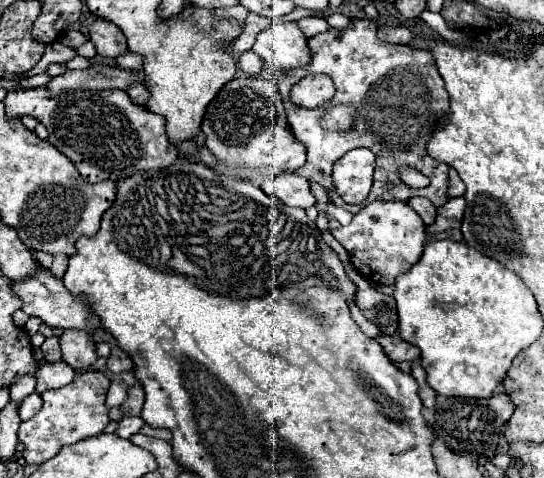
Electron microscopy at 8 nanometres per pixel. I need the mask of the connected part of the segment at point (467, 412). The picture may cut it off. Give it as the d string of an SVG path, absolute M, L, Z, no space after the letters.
M494 394L490 398L446 398L438 396L434 406L434 432L446 442L446 446L462 456L494 454L498 438L504 432L504 424L512 416L514 406L506 394Z

